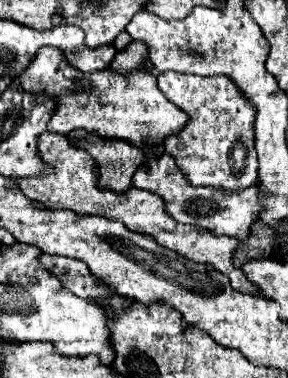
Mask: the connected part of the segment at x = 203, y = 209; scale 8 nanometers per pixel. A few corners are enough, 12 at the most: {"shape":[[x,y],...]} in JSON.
{"shape":[[169,154],[153,156],[133,186],[167,212],[217,236],[245,240],[259,218],[259,182],[231,194],[195,188]]}

